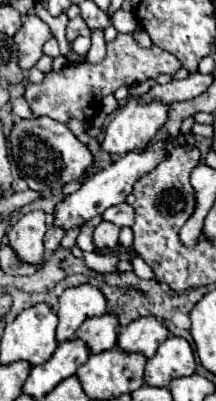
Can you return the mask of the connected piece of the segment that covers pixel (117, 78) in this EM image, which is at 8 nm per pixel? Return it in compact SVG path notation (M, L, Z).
M118 35L108 43L106 57L100 63L80 63L80 65L64 65L60 71L50 71L44 75L42 83L28 83L24 91L24 99L28 101L34 117L52 117L60 123L68 119L90 121L96 113L100 113L100 101L114 93L118 87L134 85L146 79L154 79L160 73L174 75L182 65L168 51L152 45L148 49L140 47L132 35Z

